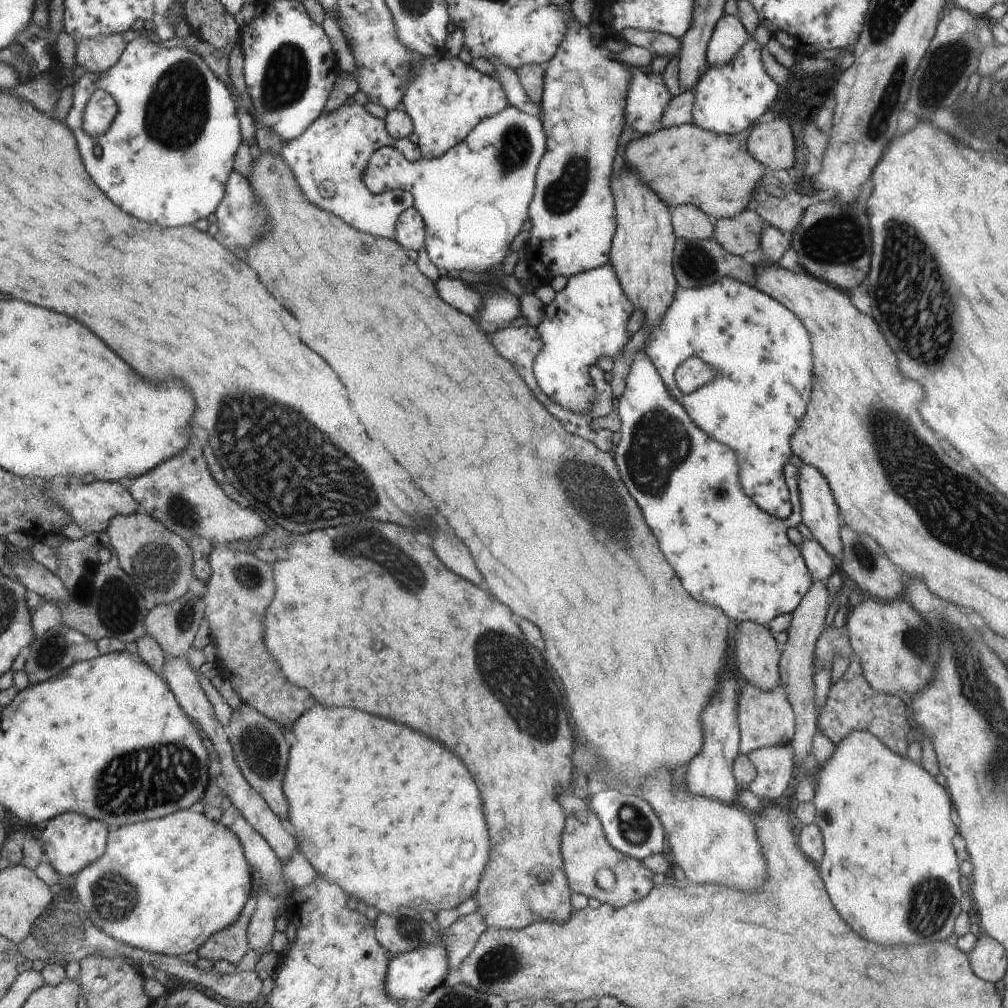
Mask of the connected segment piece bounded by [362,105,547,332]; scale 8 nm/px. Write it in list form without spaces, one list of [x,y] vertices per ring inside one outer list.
[[[510,105],[497,115],[482,120],[460,144],[449,148],[448,152],[439,157],[422,157],[413,163],[397,148],[380,147],[373,152],[362,175],[366,188],[374,195],[396,188],[413,194],[413,207],[420,213],[425,224],[425,251],[439,270],[446,270],[446,274],[450,275],[456,274],[454,270],[492,274],[486,283],[496,284],[504,294],[486,295],[482,316],[478,320],[484,332],[496,332],[511,326],[510,322],[521,316],[518,297],[501,286],[502,278],[498,272],[501,272],[500,264],[510,242],[521,232],[528,218],[528,204],[533,199],[537,168],[546,152],[546,141],[541,120]]]

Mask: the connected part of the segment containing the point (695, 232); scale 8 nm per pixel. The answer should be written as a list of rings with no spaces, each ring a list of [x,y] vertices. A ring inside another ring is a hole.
[[[694,205],[671,207],[674,234],[686,240],[707,239],[714,236],[714,221]]]

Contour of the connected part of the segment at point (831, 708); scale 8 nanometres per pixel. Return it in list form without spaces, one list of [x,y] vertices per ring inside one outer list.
[[[852,660],[847,670],[829,686],[827,702],[821,706],[817,726],[835,745],[852,731],[871,732],[882,744],[897,755],[908,757],[908,732],[912,731],[910,708],[896,695],[886,695],[872,688],[863,675],[861,664]]]

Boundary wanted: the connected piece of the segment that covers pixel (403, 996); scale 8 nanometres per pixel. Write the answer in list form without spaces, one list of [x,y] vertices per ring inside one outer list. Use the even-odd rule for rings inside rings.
[[[437,934],[437,940],[432,944],[424,945],[414,951],[396,955],[387,964],[387,973],[384,981],[386,994],[395,1001],[419,1001],[430,994],[437,986],[444,984],[448,970],[447,950]]]

